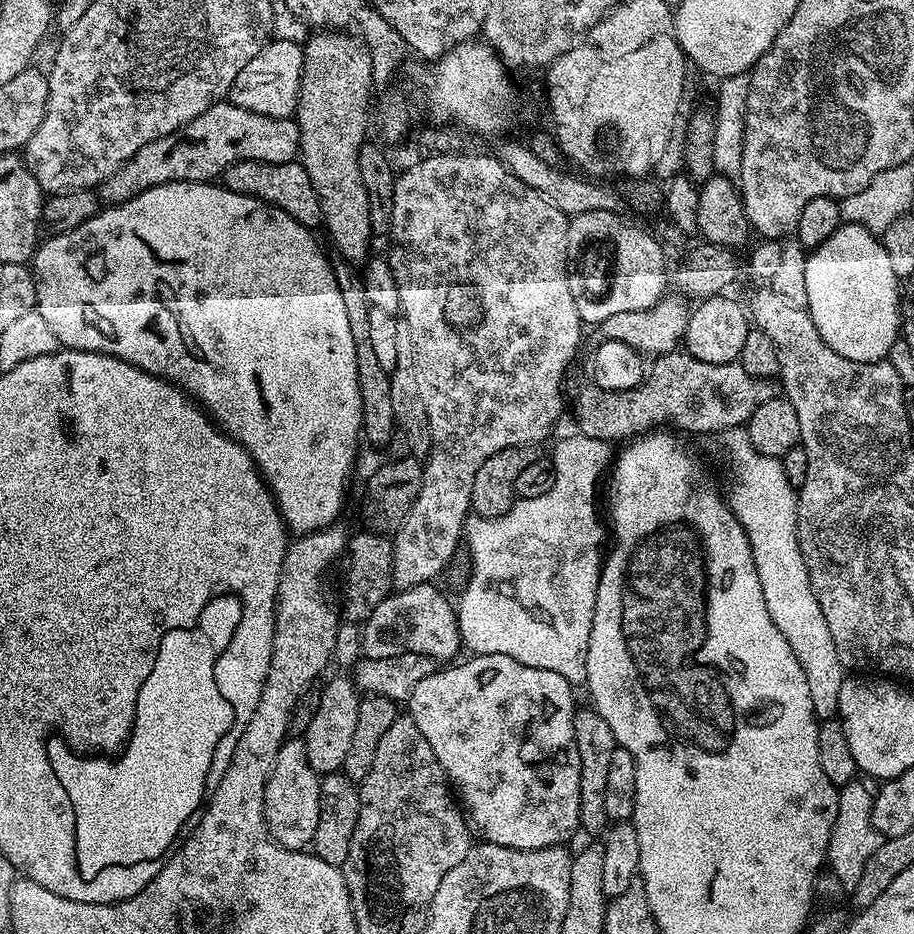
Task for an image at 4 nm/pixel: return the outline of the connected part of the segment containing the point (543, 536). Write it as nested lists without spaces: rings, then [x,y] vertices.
[[[581,434],[558,441],[556,453],[550,456],[556,477],[546,494],[517,499],[511,510],[501,516],[481,518],[472,514],[465,520],[462,540],[466,548],[468,544],[472,573],[460,596],[460,604],[458,600],[458,619],[460,639],[469,653],[506,654],[526,666],[554,670],[554,674],[562,674],[573,686],[585,683],[594,602],[606,555],[606,524],[596,513],[596,479],[609,471],[614,452],[608,448],[611,448],[609,441]]]

